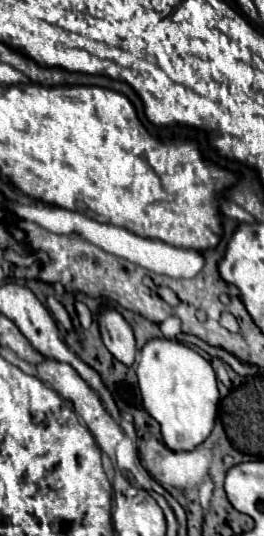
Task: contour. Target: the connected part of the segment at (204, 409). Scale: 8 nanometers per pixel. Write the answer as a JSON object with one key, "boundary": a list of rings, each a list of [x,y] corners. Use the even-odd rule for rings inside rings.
{"boundary":[[[150,340],[136,364],[144,410],[160,424],[162,440],[170,450],[194,450],[202,444],[216,422],[220,392],[208,360],[176,340]]]}

